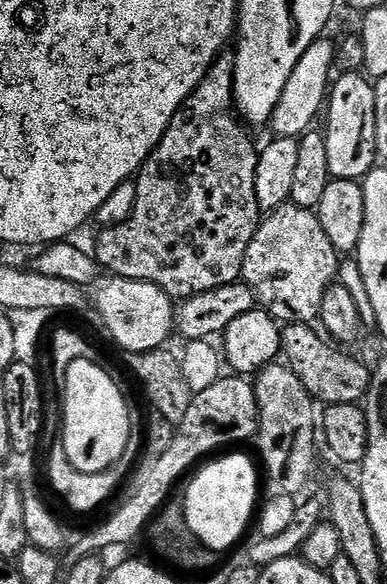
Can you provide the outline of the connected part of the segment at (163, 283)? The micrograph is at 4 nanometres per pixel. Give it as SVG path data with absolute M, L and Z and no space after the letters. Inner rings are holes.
M225 47L224 51L216 57L216 61L210 65L206 75L197 82L196 89L184 99L182 106L170 118L170 126L166 126L166 130L162 134L158 146L146 158L146 162L140 167L139 173L135 177L136 201L134 202L132 217L129 218L125 224L115 224L112 228L103 229L103 231L99 233L101 236L96 240L94 259L97 265L99 265L105 273L121 276L122 278L130 278L131 280L150 282L173 298L197 296L206 290L214 290L218 286L235 284L243 277L246 250L254 238L256 227L260 225L262 213L258 206L258 198L254 194L254 174L256 173L256 167L258 166L258 148L257 145L252 145L252 140L248 137L247 130L249 131L249 129L238 119L238 109L234 103L235 69L235 47Z

